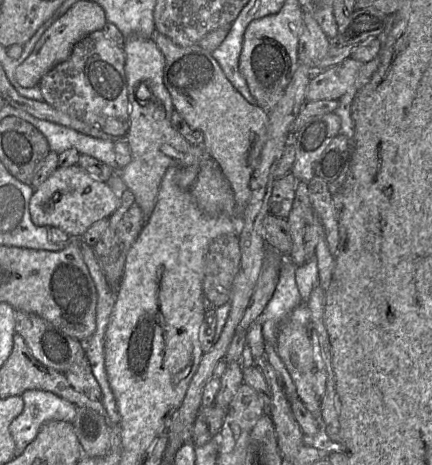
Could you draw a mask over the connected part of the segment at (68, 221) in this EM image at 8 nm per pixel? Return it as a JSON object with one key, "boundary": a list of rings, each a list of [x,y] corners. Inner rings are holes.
{"boundary":[[[79,165],[58,167],[39,187],[37,187],[29,202],[32,222],[36,226],[55,227],[63,230],[73,239],[79,239],[95,222],[109,217],[120,206],[117,197],[107,183],[94,178]]]}

